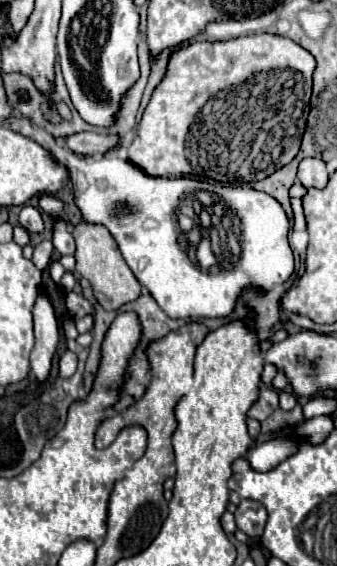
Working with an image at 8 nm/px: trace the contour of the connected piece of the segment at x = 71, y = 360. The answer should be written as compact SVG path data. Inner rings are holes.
M67 350L59 360L59 378L61 380L71 378L75 370L77 370L77 356L71 350Z

